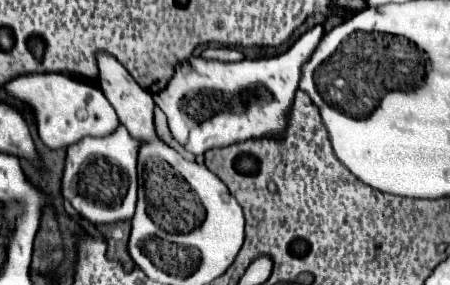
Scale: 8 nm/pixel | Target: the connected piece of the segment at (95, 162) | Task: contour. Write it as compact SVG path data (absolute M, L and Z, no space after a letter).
M120 126L114 134L104 138L82 138L80 142L68 146L65 165L61 179L61 194L67 199L80 216L90 220L92 224L112 224L118 220L130 220L136 206L136 158L138 146L134 146L134 138L126 134L126 128Z

